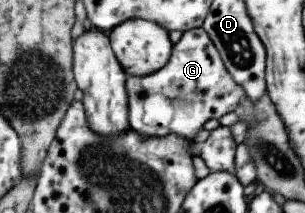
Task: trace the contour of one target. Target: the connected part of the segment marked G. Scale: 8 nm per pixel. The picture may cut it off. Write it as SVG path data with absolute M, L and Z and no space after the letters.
M202 27L182 33L169 61L159 71L146 76L128 76L126 90L131 128L145 137L180 134L190 143L193 154L199 146L194 137L203 124L236 111L241 98L247 96L227 71L219 50Z

